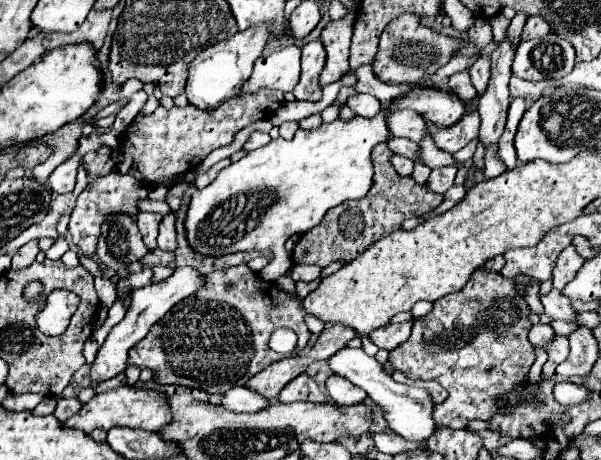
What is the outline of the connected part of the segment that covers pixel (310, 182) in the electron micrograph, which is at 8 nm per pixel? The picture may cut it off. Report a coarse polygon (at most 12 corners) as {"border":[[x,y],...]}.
{"border":[[385,110],[271,140],[195,190],[203,256],[269,250],[363,198]]}

